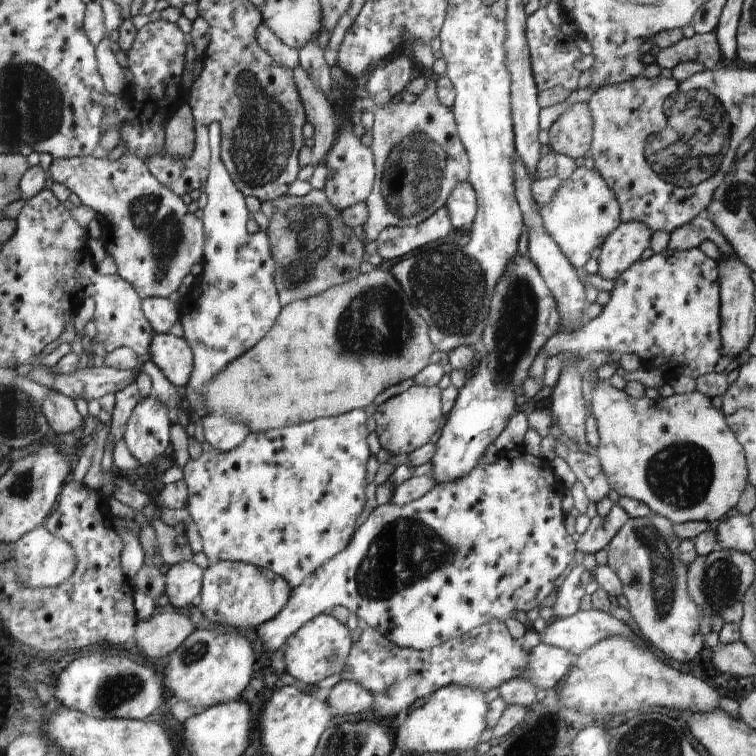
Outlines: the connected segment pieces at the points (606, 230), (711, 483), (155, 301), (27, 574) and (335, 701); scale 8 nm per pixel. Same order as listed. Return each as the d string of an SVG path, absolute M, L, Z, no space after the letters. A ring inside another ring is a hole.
M585 166L576 170L567 179L561 180L555 196L539 208L544 230L557 242L562 252L575 268L583 268L590 260L594 248L601 247L606 237L622 222L622 208L618 196L599 171Z
M594 380L594 388L592 390L592 399L589 407L592 408L592 415L597 420L597 429L599 432L599 445L596 447L596 456L602 465L602 470L605 472L608 484L612 490L616 490L621 497L636 499L638 502L643 502L650 508L652 513L660 514L661 517L669 518L673 523L680 524L688 521L707 522L712 524L720 518L726 516L728 510L732 510L738 504L740 494L744 492L746 484L748 484L748 470L746 470L746 459L743 453L743 448L733 435L727 419L722 416L712 404L706 395L696 390L690 394L678 395L674 393L669 397L660 397L659 399L650 399L646 396L642 398L634 398L624 390L618 390L612 386L608 380Z
M150 297L142 300L142 307L155 333L170 333L172 326L179 320L178 308L170 299Z
M45 524L37 526L14 543L14 551L16 552L14 560L20 564L19 578L22 583L33 589L62 586L76 574L79 566L79 558L72 544L48 530Z
M340 681L325 692L328 704L337 710L337 715L356 714L371 706L373 696L370 691L350 681Z

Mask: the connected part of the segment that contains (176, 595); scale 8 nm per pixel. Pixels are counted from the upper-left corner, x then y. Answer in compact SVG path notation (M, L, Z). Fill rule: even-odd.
M192 560L173 564L165 574L162 603L183 609L201 593L202 584L202 570Z

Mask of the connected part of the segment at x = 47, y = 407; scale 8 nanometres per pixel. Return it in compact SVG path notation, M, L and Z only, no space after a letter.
M56 392L53 395L48 395L41 401L41 404L51 428L58 437L63 434L72 434L85 424L85 418L80 414L76 402L68 395Z

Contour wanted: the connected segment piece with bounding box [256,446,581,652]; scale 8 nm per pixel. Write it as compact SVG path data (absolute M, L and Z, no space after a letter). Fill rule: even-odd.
M522 446L511 450L509 453L500 453L496 462L493 464L480 464L476 465L475 469L472 469L470 474L467 474L466 477L458 479L457 481L451 483L436 483L423 497L420 497L418 500L414 502L405 504L404 506L396 506L392 503L386 503L385 505L380 505L364 520L364 523L360 526L360 530L356 530L356 542L352 542L352 546L348 546L348 550L343 550L340 552L340 558L332 557L332 562L328 562L328 566L324 566L324 570L316 569L314 573L310 574L302 582L302 584L293 588L291 593L291 598L287 602L286 606L278 616L274 617L272 620L268 621L266 625L259 626L256 630L257 636L262 642L262 646L264 646L264 650L266 652L276 652L282 647L282 644L286 644L288 640L292 636L294 636L295 632L298 629L302 629L304 625L307 624L308 621L311 621L312 618L318 617L320 613L328 613L330 612L334 606L346 606L350 613L356 614L356 616L360 620L364 620L366 624L370 628L376 629L380 634L385 635L392 643L395 643L396 646L404 647L407 649L415 649L416 651L432 649L439 644L442 644L444 640L450 641L453 639L457 639L463 637L464 634L470 633L472 629L479 628L479 626L486 625L487 622L490 621L505 621L507 617L511 618L511 612L528 612L535 608L540 608L540 604L542 604L542 600L548 596L548 594L552 594L552 590L556 590L556 582L560 582L560 578L564 578L564 574L568 574L568 566L574 566L579 562L581 557L580 549L578 548L578 542L576 538L572 538L572 530L568 530L568 510L564 510L564 498L568 498L568 486L564 486L564 482L560 480L560 478L556 478L556 466L552 466L552 462L546 460L546 458L537 457L536 454L527 454Z

